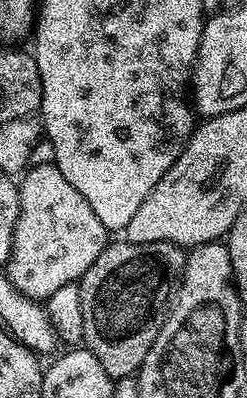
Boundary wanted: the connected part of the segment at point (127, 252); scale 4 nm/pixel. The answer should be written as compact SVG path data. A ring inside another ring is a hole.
M128 240L110 241L99 256L95 256L95 264L87 268L87 272L79 283L83 300L83 346L90 350L103 364L103 368L114 380L136 375L141 369L147 352L151 352L151 344L155 344L155 336L159 336L159 328L165 323L169 307L180 287L181 275L185 273L186 251L170 242L148 242L139 244Z

